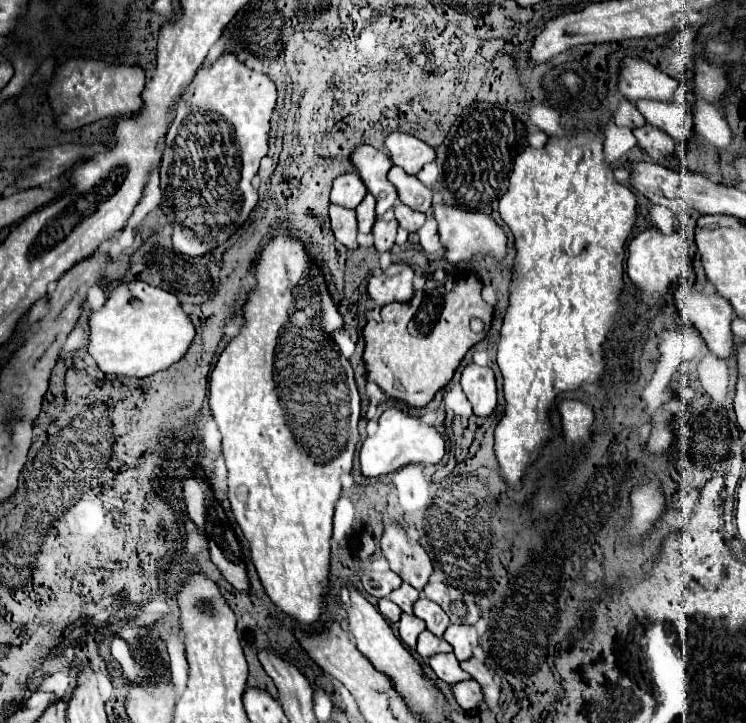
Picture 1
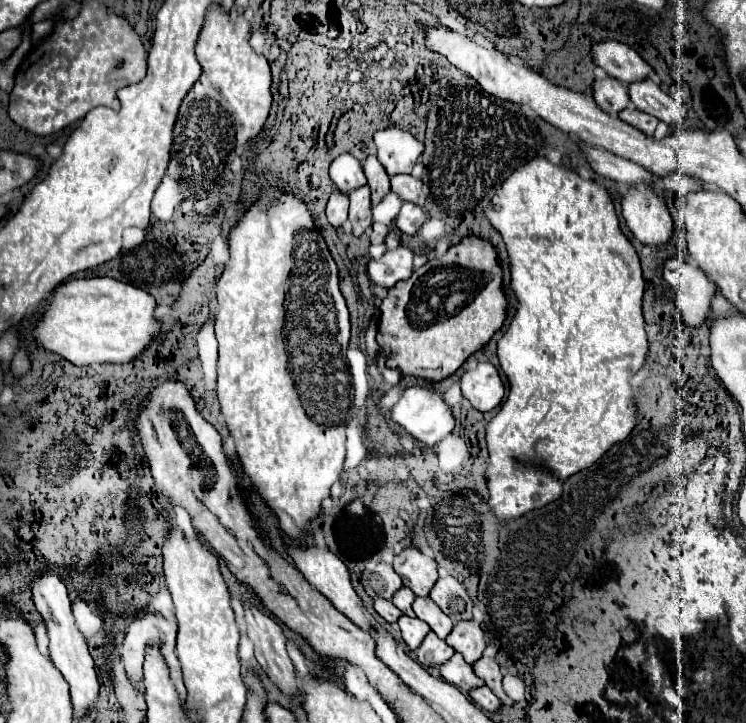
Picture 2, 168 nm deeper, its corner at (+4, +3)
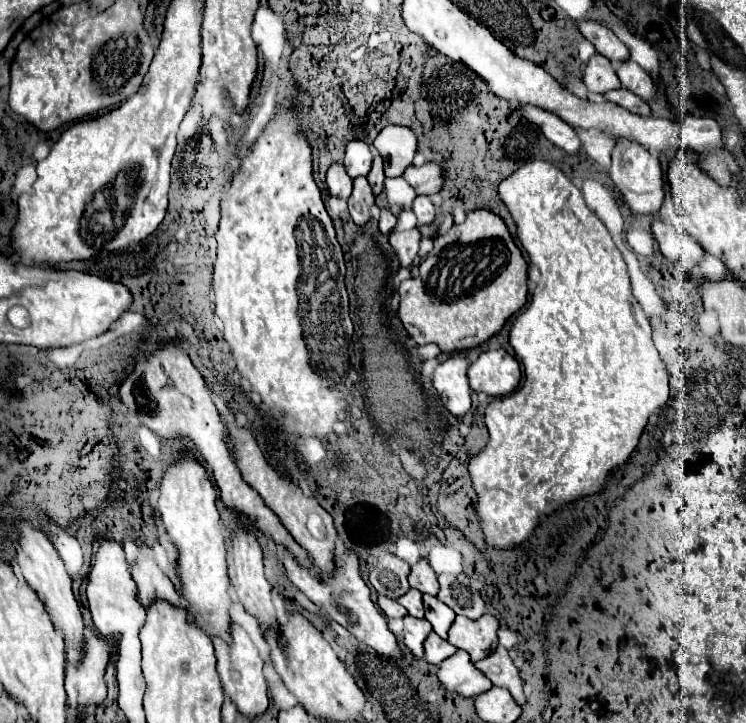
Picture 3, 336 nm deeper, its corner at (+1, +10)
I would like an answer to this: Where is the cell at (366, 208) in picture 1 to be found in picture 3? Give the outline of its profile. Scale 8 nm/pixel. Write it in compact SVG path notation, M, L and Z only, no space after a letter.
M356 177L352 195L348 197L348 209L350 209L350 215L356 225L364 225L370 221L370 213L368 213L370 205L374 205L374 195L368 185L368 179Z

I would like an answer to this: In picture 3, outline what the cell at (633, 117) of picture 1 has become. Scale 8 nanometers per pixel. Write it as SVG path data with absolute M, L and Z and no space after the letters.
M598 53L592 55L590 61L586 63L582 81L588 87L588 91L592 91L592 93L606 93L606 91L622 87L618 77L616 77L616 71L614 71L612 63Z

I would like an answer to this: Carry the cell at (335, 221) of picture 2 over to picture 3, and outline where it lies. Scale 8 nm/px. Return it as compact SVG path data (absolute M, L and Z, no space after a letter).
M332 163L326 173L326 185L332 195L348 199L352 193L352 179L348 177L346 169L342 163Z

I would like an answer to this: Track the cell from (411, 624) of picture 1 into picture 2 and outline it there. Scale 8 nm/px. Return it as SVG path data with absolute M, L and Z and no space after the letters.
M401 616L397 620L399 628L401 628L401 636L405 640L405 644L409 646L409 650L417 650L419 644L423 642L423 638L427 636L427 632L431 630L425 622L421 622L419 618L409 618L409 616Z

